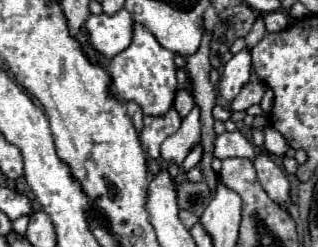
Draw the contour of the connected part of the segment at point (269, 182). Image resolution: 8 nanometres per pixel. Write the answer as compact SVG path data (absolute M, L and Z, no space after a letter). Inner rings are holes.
M259 150L259 154L255 156L253 166L257 170L259 184L269 194L269 198L279 204L285 204L289 200L289 180L285 176L283 168L279 168L273 162L273 158L263 150Z

